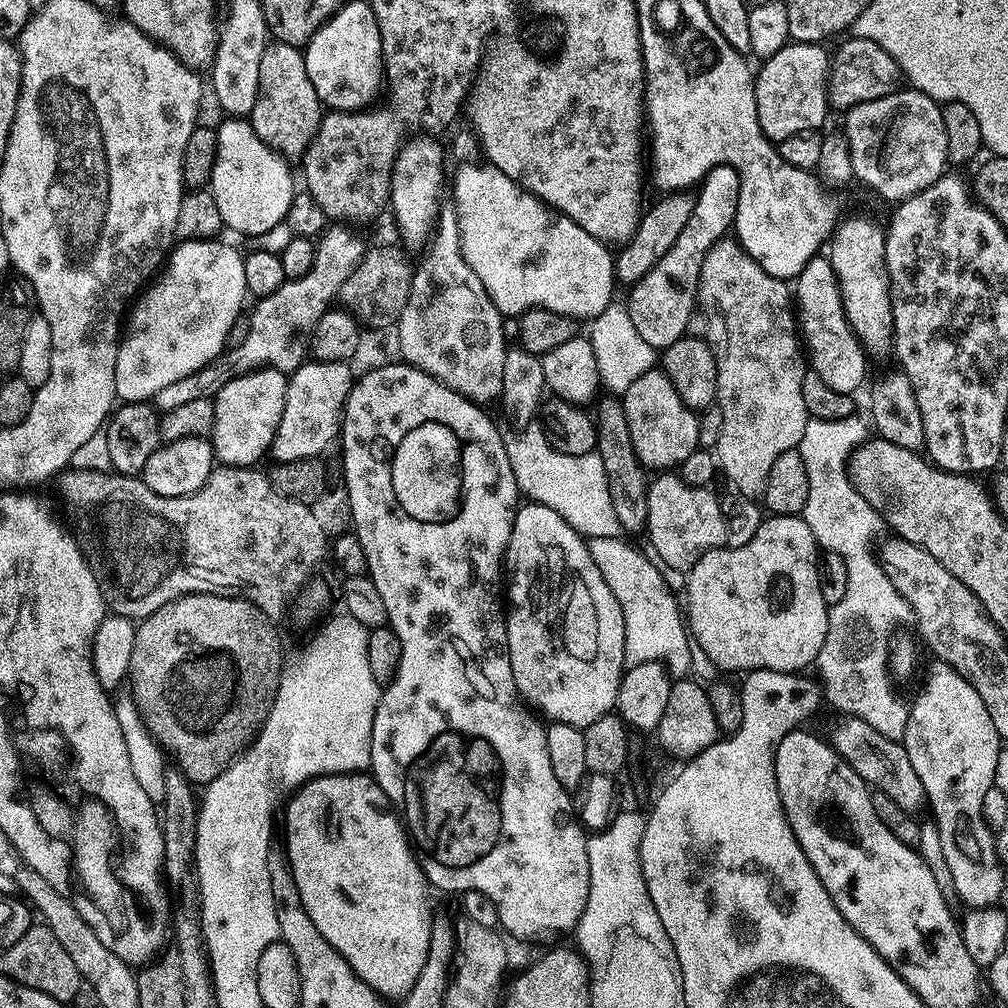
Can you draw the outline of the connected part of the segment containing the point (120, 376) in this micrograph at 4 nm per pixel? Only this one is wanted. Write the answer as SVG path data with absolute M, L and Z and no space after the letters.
M216 238L185 240L177 243L169 253L166 271L151 285L152 304L158 315L165 316L164 324L144 324L141 328L130 329L128 336L126 332L118 350L118 362L114 370L117 401L126 404L151 401L151 396L166 391L171 384L192 375L206 364L211 365L224 350L232 323L243 311L244 300L247 301L248 295L245 290L243 255L222 241Z

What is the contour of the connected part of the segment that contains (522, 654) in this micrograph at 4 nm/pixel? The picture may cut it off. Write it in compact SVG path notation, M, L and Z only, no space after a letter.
M531 502L521 503L516 510L514 518L514 530L510 530L510 542L504 552L503 571L506 573L506 623L508 625L508 657L510 658L510 670L514 674L516 690L525 705L531 706L537 713L545 712L549 721L575 728L588 728L590 722L598 722L598 718L609 715L616 707L616 695L620 678L624 674L624 619L622 618L622 606L618 606L618 598L610 586L606 586L598 566L594 566L594 558L590 558L588 540L574 531L564 519L550 506L542 506Z

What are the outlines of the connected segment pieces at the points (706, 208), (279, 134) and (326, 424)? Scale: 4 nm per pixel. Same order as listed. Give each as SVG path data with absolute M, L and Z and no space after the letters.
M719 164L706 173L695 193L694 210L682 234L678 234L674 246L658 258L658 262L641 280L636 281L627 289L628 313L638 330L638 335L650 346L662 350L688 331L688 319L697 307L696 287L699 282L699 271L702 270L703 259L711 248L717 247L723 241L723 236L729 235L730 229L736 223L738 214L738 194L740 193L740 173L729 164Z
M270 42L258 66L258 98L250 113L255 134L285 160L299 161L318 130L321 115L322 105L318 94L314 94L310 74L306 74L303 51L289 44Z
M309 359L288 376L286 410L274 434L270 456L276 462L294 462L302 458L320 458L339 437L344 419L344 404L354 383L352 364L342 361Z

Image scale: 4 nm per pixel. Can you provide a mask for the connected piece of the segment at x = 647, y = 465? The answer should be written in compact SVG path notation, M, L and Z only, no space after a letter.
M653 370L642 374L642 378L637 378L630 390L622 394L622 403L634 454L646 470L679 469L680 464L700 448L699 415L678 398L678 390L670 386L670 378L666 378L664 372Z

